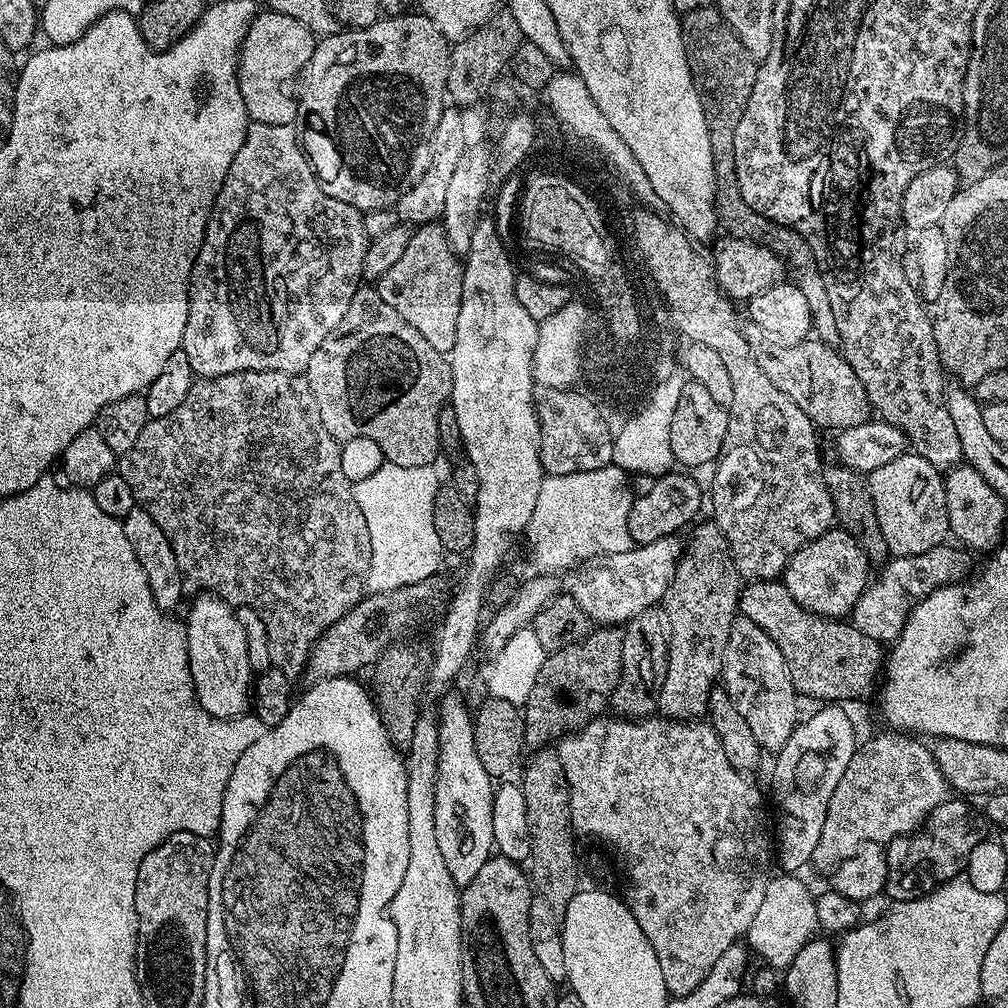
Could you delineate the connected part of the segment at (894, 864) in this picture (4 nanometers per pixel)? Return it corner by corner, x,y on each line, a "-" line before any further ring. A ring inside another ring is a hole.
949,798
937,806
928,816
926,827
911,836
899,836
890,841
884,849
886,854
886,886
884,892
892,895
893,901
917,900
918,897
933,892
947,880
955,880
961,875
974,846
986,838
986,820
979,811
971,808
964,798

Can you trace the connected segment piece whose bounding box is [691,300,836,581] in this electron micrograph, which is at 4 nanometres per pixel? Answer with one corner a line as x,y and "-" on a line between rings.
726,301
726,306
718,306
712,312
712,319
709,319
704,325
696,326
696,330
691,333
698,340
706,342
706,346
714,346
714,350
718,350
718,355
722,357
722,362
726,366
726,371
730,373
730,382
734,389
734,402
727,405
728,410
728,429
726,430
726,438
724,439
724,449
720,452
718,459
715,461
716,477
712,480
712,512
714,515
714,523
722,530
722,534
726,538
726,542
732,551
732,557
736,563
736,569
740,571
741,577
753,580
774,580
783,577
784,568
790,562
790,558
802,546
806,546
806,542
810,542
814,538
818,538
822,534
826,534
828,529
833,527
836,518
836,507
830,498
830,490
824,481
825,465
820,464
820,448
816,445
816,435
818,429
812,420
802,410
798,410
798,406
794,406
794,402
790,402
790,398
786,398
786,394
782,394
782,390
778,390
778,386
774,386
774,382
770,382
770,378
766,378
766,374
762,371
762,366
758,366
758,362
754,362
754,354
750,350
750,342
746,342
744,330
741,321
736,321
736,308
733,301

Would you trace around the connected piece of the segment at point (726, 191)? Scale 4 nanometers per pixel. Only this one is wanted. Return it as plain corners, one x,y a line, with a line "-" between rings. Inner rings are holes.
715,6
695,8
680,16
682,42
686,46
686,62
690,66
692,81
700,91
700,101
704,107
706,126
710,132
710,150
714,154
716,171
716,218
721,229
725,228
729,237
738,240
754,240
776,253
786,265
791,283
806,294
812,311
812,330
815,339
824,344
839,345
838,322
834,322
834,310
830,310
830,294
826,294
824,276
810,246
792,228
776,224
758,215
740,196
738,178
734,166
734,130
738,130
738,118
746,110
750,90
754,90
757,61
750,58
746,46
738,34
728,25
726,18

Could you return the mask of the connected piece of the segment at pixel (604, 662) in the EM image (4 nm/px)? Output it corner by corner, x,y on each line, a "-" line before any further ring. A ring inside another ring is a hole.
596,626
586,638
545,655
542,670
538,670
538,678
534,682
534,690
530,690
530,698
522,705
524,742
529,749
539,750
559,741
561,736
578,731
611,705
612,695
620,681
622,642
623,633
619,627

